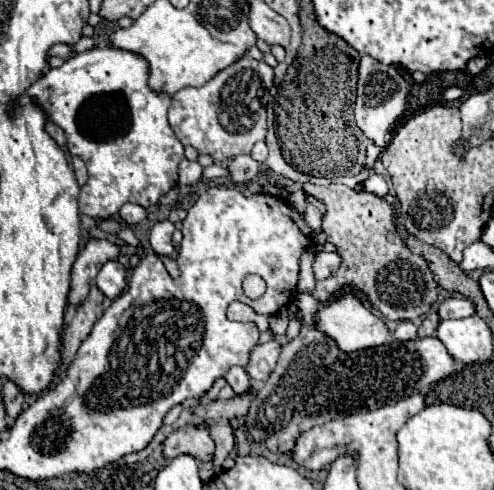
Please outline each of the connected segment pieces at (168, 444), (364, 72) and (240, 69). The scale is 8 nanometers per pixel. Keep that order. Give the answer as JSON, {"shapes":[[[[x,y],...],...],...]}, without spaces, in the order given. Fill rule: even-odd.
{"shapes":[[[[186,425],[168,435],[164,441],[164,457],[174,459],[186,453],[200,463],[210,463],[214,459],[214,441],[208,437],[206,429]]],[[[368,55],[360,57],[360,67],[358,67],[358,91],[356,91],[356,123],[364,131],[366,137],[370,137],[378,147],[386,147],[392,137],[392,129],[396,127],[398,117],[406,109],[406,97],[408,97],[410,85],[404,81],[404,77],[396,71],[392,65],[384,65],[374,61]],[[388,77],[398,77],[398,79],[388,79]],[[394,89],[394,95],[388,91]]],[[[242,57],[230,67],[218,71],[204,87],[184,87],[176,95],[172,95],[172,105],[168,111],[168,121],[176,137],[182,145],[192,145],[198,153],[210,155],[214,161],[230,161],[240,153],[250,153],[254,143],[264,141],[266,135],[266,101],[270,97],[268,89],[272,87],[274,69],[264,63],[256,61],[252,57]]]]}

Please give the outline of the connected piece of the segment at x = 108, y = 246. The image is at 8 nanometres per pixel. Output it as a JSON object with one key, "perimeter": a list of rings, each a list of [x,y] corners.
{"perimeter":[[[90,239],[86,247],[78,253],[78,259],[72,267],[72,287],[70,287],[70,303],[78,305],[88,295],[90,281],[98,275],[100,267],[106,261],[116,259],[120,253],[120,247],[116,243],[110,243],[106,239]]]}

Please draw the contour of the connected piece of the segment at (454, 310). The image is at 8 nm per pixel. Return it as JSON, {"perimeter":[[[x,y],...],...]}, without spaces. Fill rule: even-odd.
{"perimeter":[[[446,299],[440,309],[438,309],[438,317],[440,321],[444,319],[464,319],[464,317],[470,317],[474,315],[474,307],[468,299]]]}

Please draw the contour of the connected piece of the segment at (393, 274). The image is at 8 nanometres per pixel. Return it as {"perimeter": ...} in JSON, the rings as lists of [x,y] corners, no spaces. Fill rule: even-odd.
{"perimeter":[[[304,183],[304,193],[312,195],[316,201],[320,201],[326,207],[322,231],[326,233],[328,243],[332,243],[336,247],[336,253],[342,257],[340,269],[332,277],[316,283],[316,287],[312,291],[314,299],[318,299],[320,303],[326,303],[332,295],[336,295],[340,289],[344,289],[344,283],[346,283],[346,285],[362,291],[370,299],[370,303],[384,315],[384,319],[392,319],[392,321],[414,319],[414,317],[420,317],[432,309],[432,305],[438,299],[438,285],[434,281],[434,275],[432,275],[426,259],[420,255],[414,255],[406,247],[402,237],[398,235],[396,223],[392,219],[394,211],[386,199],[382,199],[374,193],[368,193],[368,191],[354,191],[346,185],[336,185],[336,183],[324,185],[324,187]]]}

